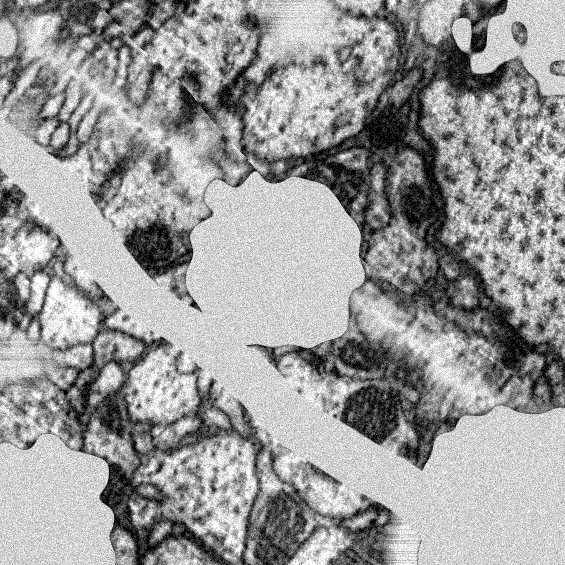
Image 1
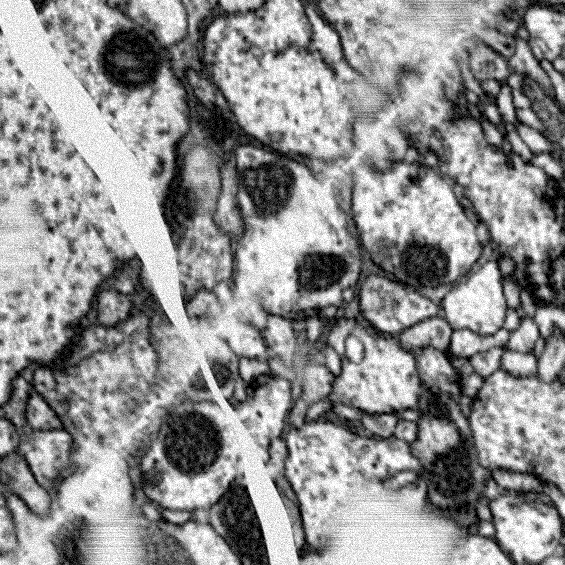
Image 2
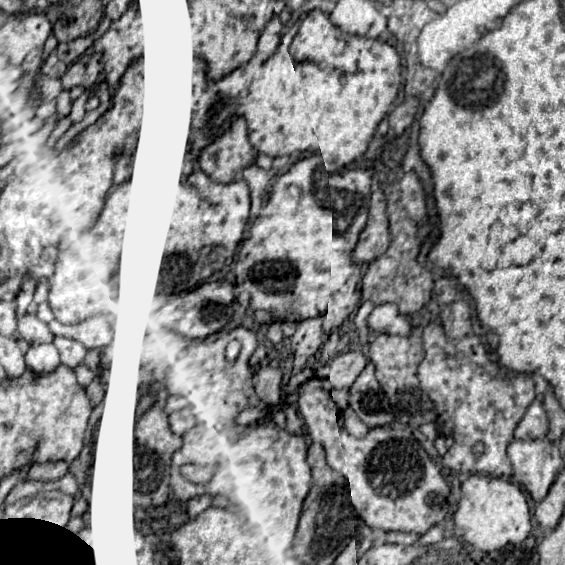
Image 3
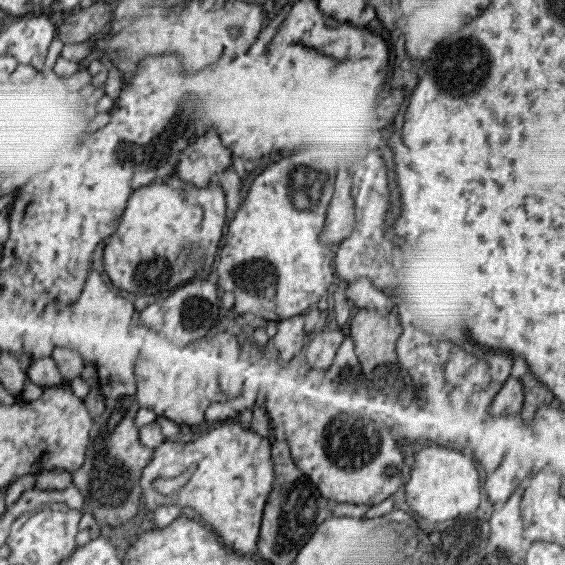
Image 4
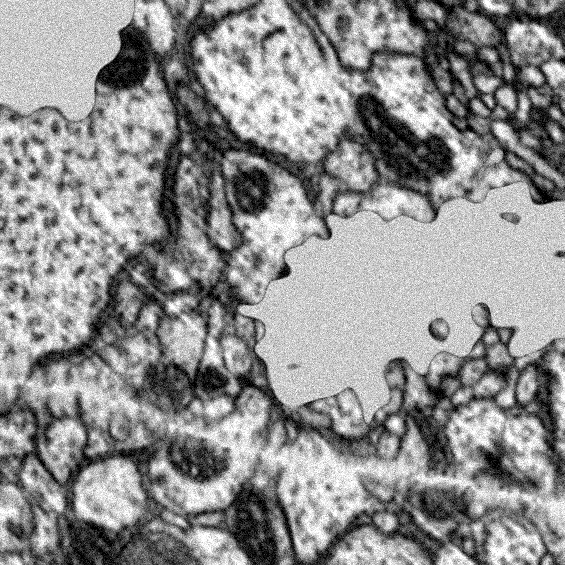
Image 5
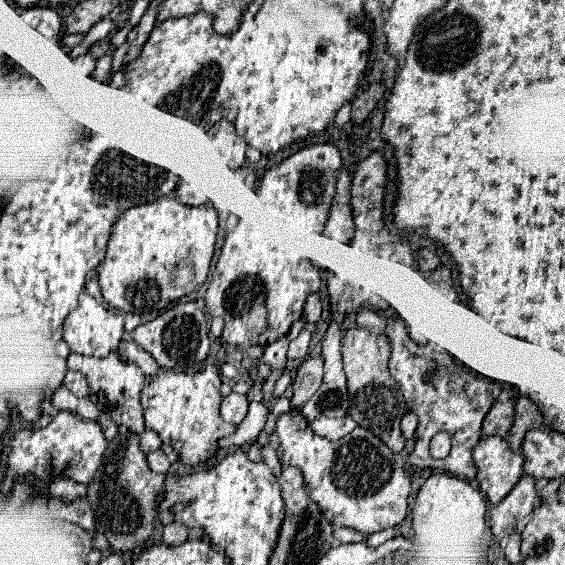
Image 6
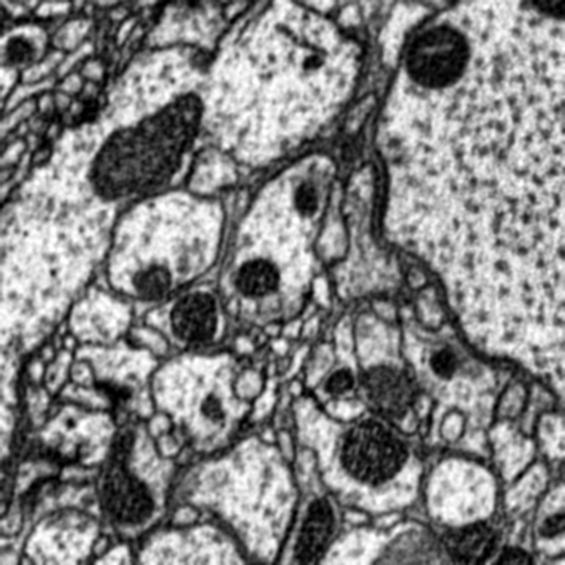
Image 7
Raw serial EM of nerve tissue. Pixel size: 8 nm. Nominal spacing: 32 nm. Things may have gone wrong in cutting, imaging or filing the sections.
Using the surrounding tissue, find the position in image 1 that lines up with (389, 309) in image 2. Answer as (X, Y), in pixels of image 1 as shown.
(179, 291)

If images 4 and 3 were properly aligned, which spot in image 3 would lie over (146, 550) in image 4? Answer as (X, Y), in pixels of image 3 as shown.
(178, 538)

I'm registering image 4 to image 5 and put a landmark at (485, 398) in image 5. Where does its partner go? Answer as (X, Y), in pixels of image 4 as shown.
(52, 391)

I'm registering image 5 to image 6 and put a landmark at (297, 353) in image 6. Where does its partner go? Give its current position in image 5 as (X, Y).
(247, 332)

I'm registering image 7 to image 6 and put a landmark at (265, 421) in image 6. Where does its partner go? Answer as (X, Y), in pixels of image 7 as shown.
(279, 399)

